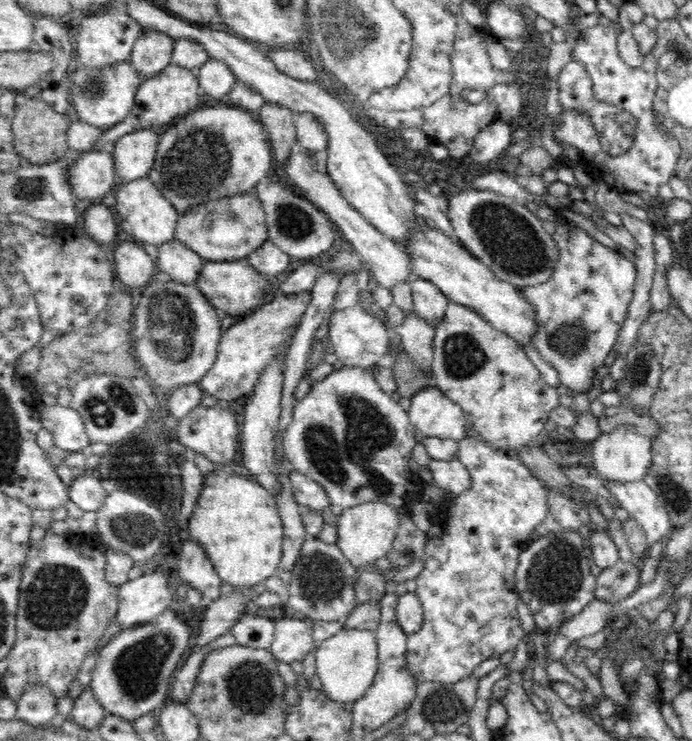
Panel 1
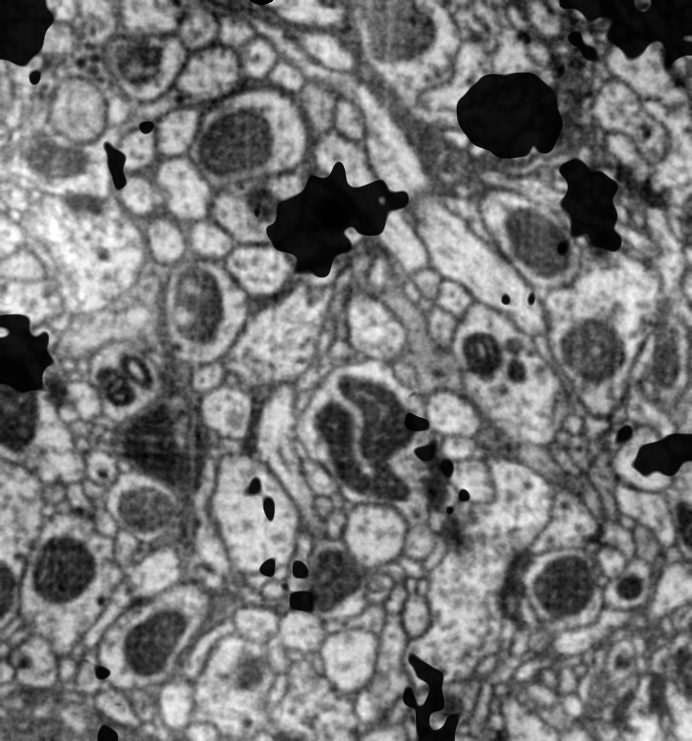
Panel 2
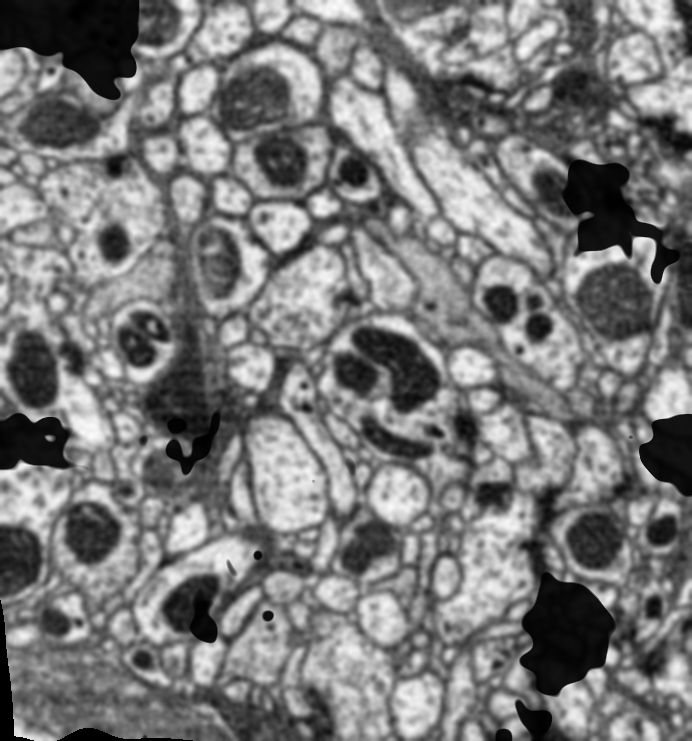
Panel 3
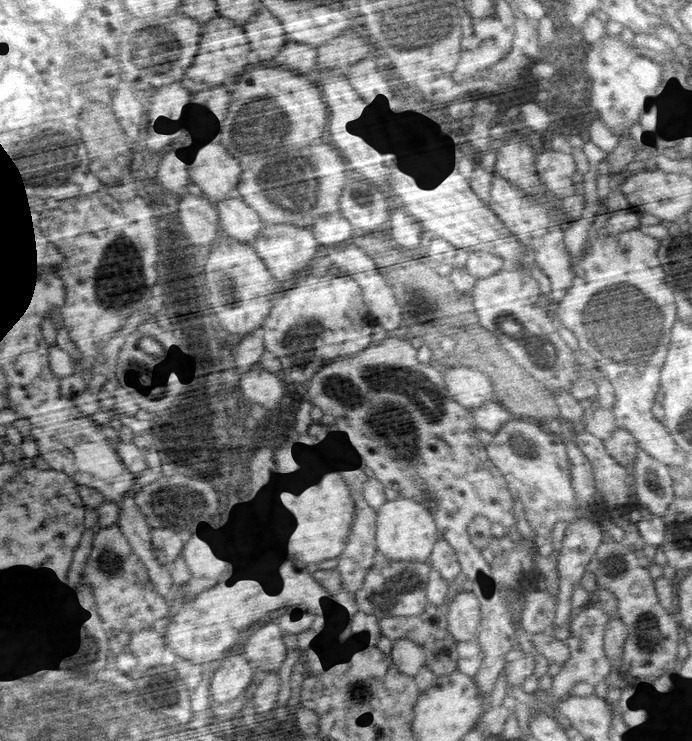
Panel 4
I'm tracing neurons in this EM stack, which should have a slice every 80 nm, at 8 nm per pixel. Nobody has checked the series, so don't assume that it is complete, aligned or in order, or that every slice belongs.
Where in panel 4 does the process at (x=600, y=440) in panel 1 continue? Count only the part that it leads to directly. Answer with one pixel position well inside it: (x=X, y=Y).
(x=687, y=384)

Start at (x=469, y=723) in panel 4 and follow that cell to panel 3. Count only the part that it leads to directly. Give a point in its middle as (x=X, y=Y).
(x=418, y=705)

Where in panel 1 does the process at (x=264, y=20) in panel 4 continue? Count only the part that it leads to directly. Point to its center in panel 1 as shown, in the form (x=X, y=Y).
(x=218, y=79)

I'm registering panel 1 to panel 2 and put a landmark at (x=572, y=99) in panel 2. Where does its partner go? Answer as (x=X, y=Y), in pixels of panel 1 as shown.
(x=531, y=91)

